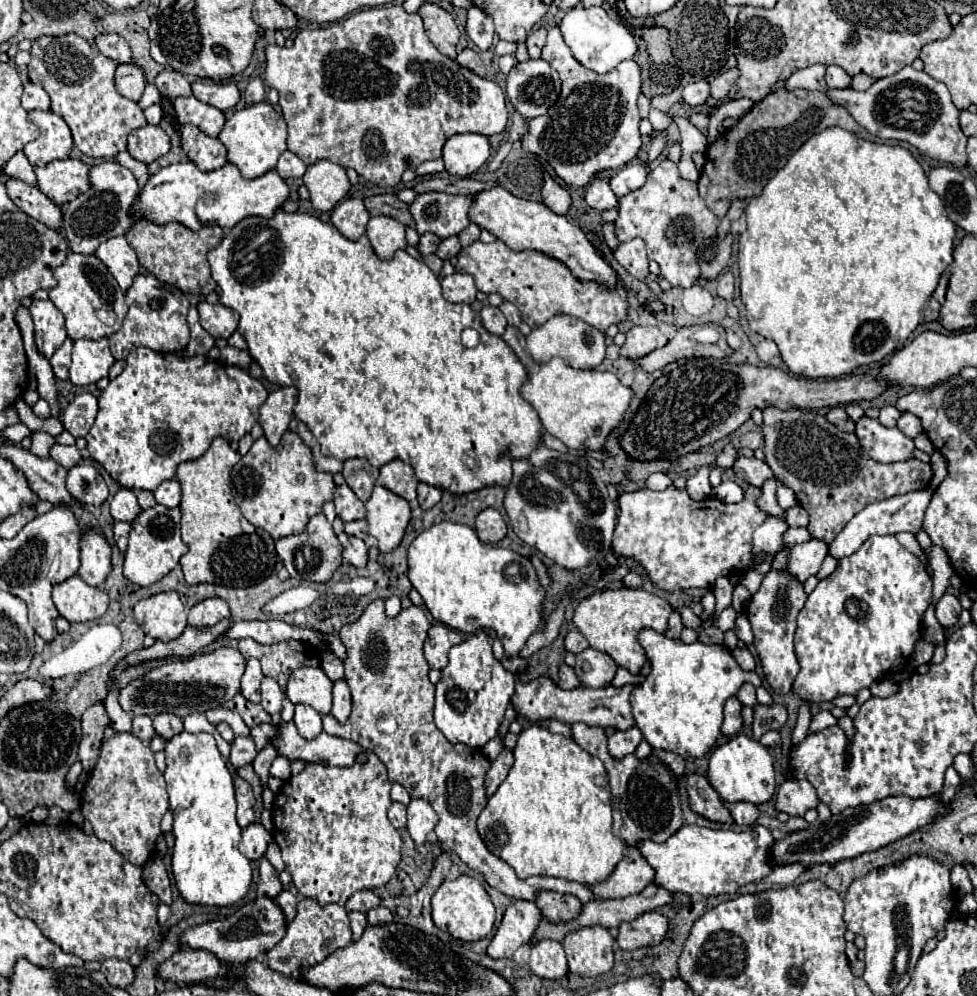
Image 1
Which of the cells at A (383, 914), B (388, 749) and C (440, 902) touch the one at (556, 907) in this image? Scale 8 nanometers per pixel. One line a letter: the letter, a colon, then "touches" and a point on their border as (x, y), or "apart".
A: apart
B: touches (560, 892)
C: apart

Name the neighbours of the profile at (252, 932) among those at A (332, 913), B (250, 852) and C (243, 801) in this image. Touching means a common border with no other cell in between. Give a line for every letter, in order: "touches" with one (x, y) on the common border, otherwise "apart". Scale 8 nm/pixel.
A: touches (278, 941)
B: apart
C: apart

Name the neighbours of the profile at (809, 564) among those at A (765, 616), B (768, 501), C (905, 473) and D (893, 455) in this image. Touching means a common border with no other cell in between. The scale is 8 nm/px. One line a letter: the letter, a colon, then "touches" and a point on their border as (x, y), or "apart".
A: touches (793, 577)
B: apart
C: touches (820, 539)
D: apart

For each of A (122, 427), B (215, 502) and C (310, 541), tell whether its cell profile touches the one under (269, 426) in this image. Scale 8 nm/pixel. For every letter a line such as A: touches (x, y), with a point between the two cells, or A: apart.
A: touches (261, 405)
B: apart
C: apart

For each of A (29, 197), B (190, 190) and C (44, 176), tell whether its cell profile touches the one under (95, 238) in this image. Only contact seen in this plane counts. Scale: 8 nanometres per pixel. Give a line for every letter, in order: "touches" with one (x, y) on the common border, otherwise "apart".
A: touches (62, 218)
B: touches (133, 204)
C: touches (80, 193)

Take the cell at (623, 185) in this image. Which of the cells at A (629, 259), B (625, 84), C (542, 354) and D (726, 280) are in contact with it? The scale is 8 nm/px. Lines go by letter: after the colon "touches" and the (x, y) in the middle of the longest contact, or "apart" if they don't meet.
A: apart
B: touches (625, 164)
C: apart
D: apart

